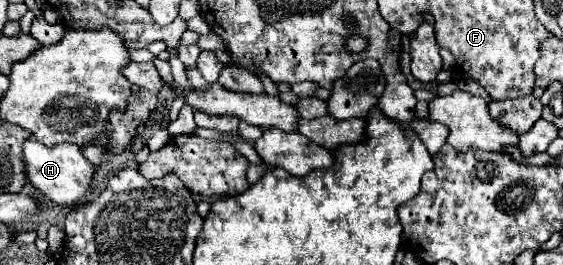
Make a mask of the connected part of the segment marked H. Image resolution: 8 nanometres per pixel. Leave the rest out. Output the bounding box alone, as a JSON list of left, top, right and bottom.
[22,139,96,205]

